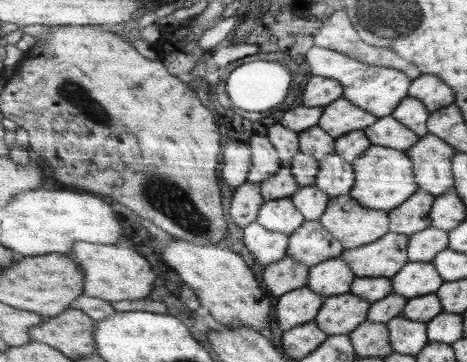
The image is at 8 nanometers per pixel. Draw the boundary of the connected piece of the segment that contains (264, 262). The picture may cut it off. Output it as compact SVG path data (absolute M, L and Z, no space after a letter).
M254 221L244 229L244 245L254 256L255 265L260 269L288 256L289 236L282 232L266 230Z

